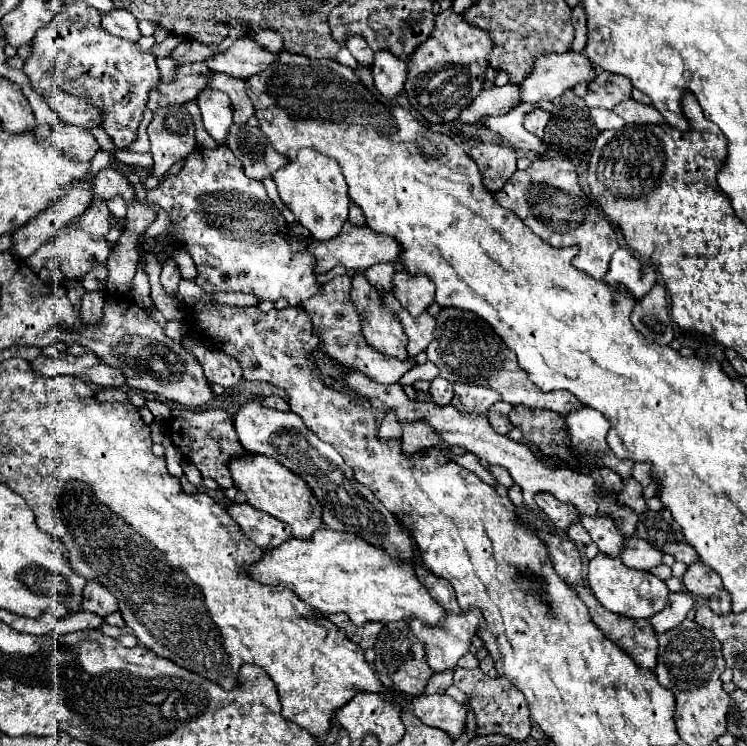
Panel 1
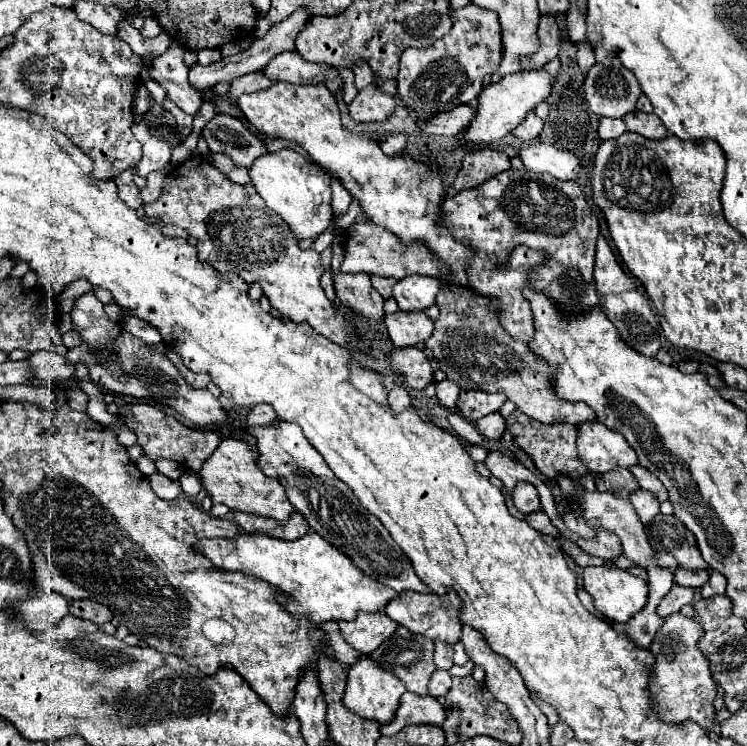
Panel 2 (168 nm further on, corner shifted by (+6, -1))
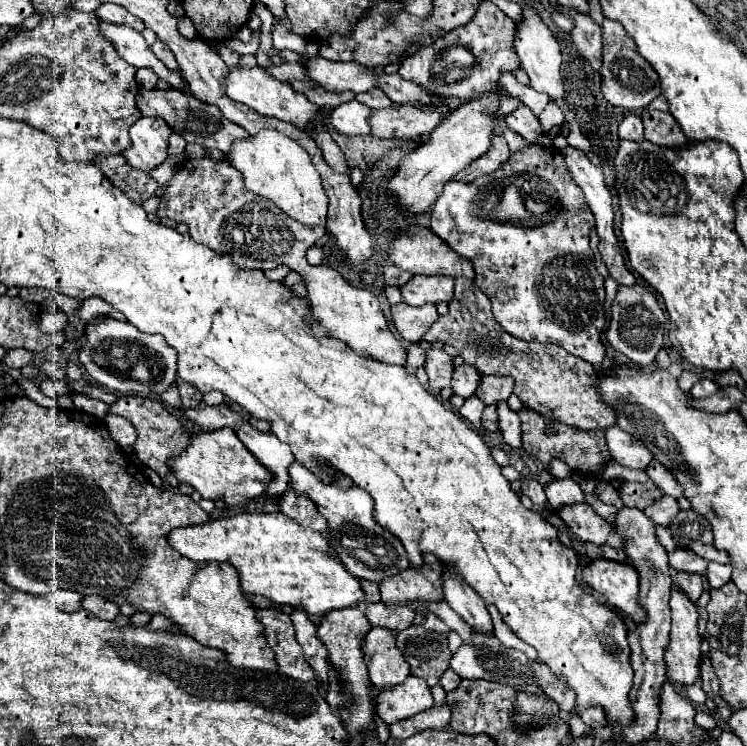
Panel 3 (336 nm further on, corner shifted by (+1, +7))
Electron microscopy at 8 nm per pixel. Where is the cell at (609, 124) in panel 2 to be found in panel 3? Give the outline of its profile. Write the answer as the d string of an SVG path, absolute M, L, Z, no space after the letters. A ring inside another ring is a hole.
M630 113L626 115L620 125L618 125L618 137L620 139L632 139L632 141L642 141L644 133L642 133L642 121L638 115Z

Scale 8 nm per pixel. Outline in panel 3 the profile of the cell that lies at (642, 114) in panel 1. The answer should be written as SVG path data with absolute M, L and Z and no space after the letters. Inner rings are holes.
M644 109L640 117L644 123L644 137L648 141L666 147L682 147L684 143L688 143L686 135L682 133L680 125L674 121L670 113Z

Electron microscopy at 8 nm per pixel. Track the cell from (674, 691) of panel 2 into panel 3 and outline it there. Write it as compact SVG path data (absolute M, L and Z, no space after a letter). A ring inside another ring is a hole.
M672 589L670 609L672 609L672 629L670 629L670 645L666 649L668 677L680 687L686 687L700 679L702 637L698 633L698 613L696 613L696 605L682 591L676 591L676 589Z

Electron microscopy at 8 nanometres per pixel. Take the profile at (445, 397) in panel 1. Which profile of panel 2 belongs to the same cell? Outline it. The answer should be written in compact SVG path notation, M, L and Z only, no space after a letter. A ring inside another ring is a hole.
M443 379L443 381L435 383L435 387L437 387L437 399L441 401L441 405L447 407L447 409L455 409L461 387L455 381L449 381L449 379Z

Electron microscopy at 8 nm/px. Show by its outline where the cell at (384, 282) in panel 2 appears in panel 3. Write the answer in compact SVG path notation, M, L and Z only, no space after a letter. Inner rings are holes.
M392 265L384 269L384 283L386 283L386 285L396 285L396 287L400 287L400 285L404 285L410 277L412 277L410 273L406 273L406 271L398 269L398 267L392 267Z

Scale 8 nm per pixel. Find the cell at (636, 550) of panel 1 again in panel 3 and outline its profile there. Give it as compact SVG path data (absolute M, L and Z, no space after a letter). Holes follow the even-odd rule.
M578 503L578 505L572 505L572 507L560 509L558 515L572 529L572 533L576 537L580 537L582 541L592 541L596 545L604 545L606 539L608 539L608 533L612 531L610 523L606 519L602 519L586 503Z

